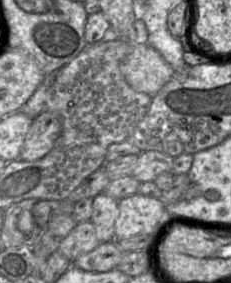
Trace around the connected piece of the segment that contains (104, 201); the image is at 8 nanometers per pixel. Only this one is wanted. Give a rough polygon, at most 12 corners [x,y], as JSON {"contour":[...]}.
{"contour":[[104,192],[93,198],[100,243],[115,239],[118,201]]}

